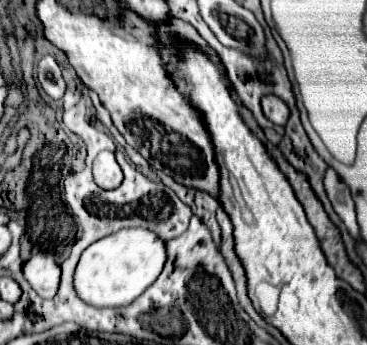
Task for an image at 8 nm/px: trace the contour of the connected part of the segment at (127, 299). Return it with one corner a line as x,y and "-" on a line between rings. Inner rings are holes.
123,229
89,245
73,275
77,297
93,307
125,307
133,303
161,273
165,243
149,229

